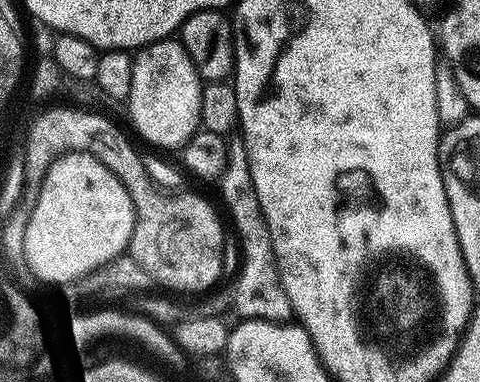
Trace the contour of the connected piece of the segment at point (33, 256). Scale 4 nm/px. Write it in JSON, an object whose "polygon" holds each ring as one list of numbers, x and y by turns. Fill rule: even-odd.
{"polygon":[[66,153,60,159,56,159,56,163,52,163,52,167,48,167,48,175,44,175,44,183,40,187,40,197,36,202,36,207,33,208,32,217,28,219,28,229,24,234,25,268,31,269,40,280,47,281,48,284,55,285,55,287,61,287,69,281,84,277,86,273,108,264,114,257,123,256,130,248,133,234,134,204,124,187,124,183,120,183,118,176,104,163,100,163,100,159,96,159,91,153]]}

